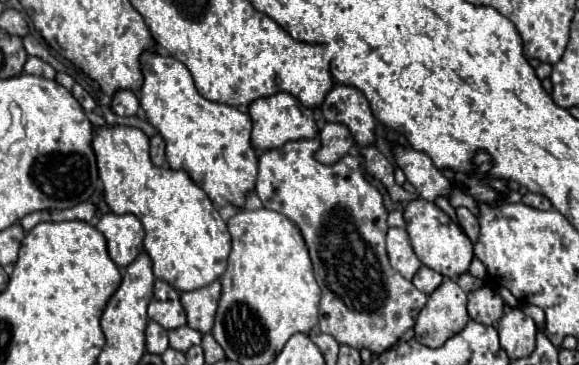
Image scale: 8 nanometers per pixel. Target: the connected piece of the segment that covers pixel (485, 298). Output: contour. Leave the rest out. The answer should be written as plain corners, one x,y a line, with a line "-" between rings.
480,287
468,293
468,315
482,325
496,325
504,313
502,297
490,287

